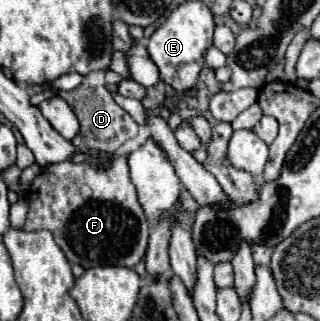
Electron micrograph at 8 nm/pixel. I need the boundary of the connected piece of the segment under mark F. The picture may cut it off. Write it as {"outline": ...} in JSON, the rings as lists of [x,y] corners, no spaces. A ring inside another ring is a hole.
{"outline":[[[117,157],[107,171],[93,169],[89,163],[75,165],[71,161],[49,165],[31,183],[27,201],[29,201],[29,213],[27,213],[25,229],[51,231],[55,243],[61,247],[61,251],[67,255],[71,263],[79,263],[85,269],[99,267],[99,265],[135,267],[145,255],[147,241],[149,241],[149,223],[143,213],[143,207],[137,201],[137,191],[129,179],[129,167],[125,157]]]}

